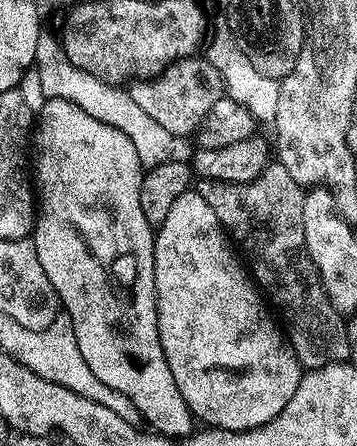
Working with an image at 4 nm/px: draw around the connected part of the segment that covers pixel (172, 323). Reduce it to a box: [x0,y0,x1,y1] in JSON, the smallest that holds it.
[153,189,303,430]

